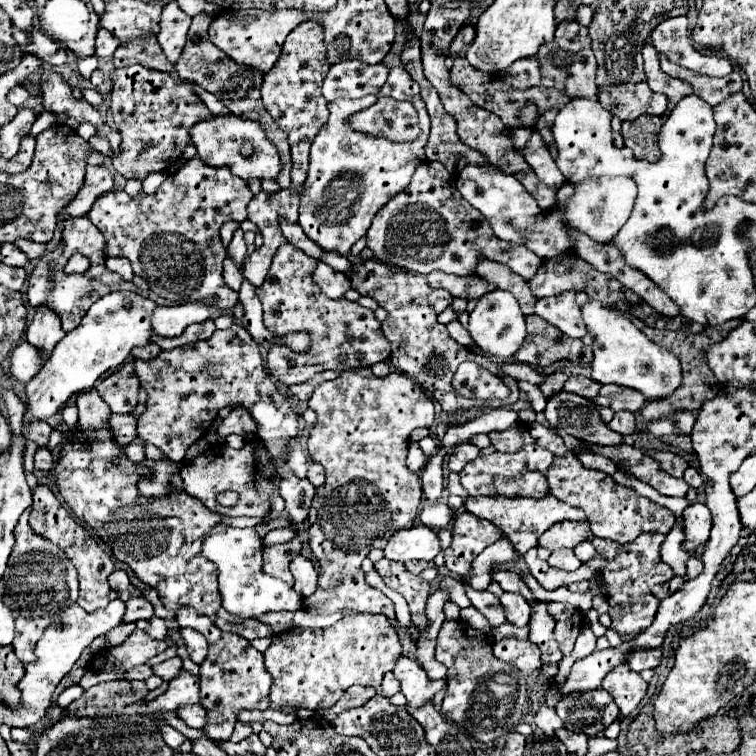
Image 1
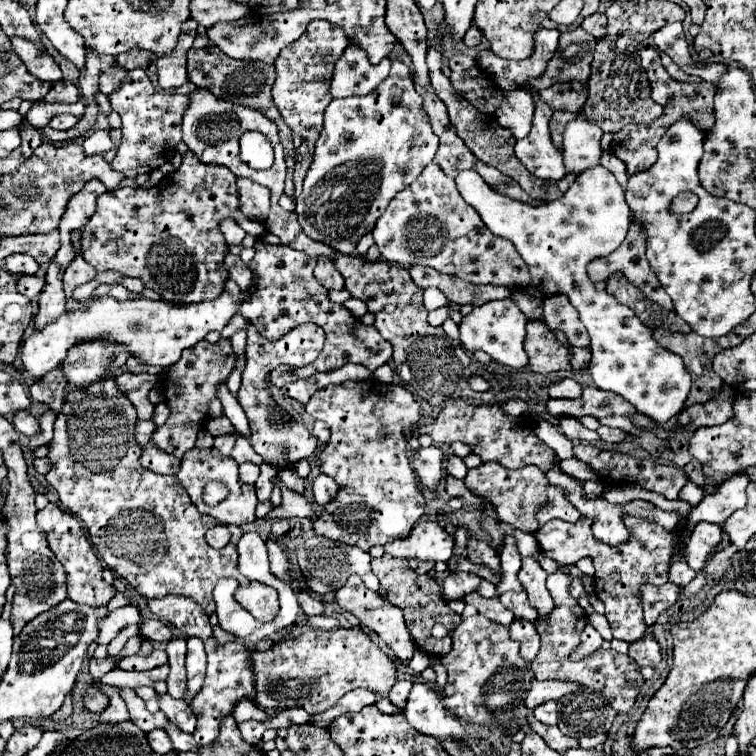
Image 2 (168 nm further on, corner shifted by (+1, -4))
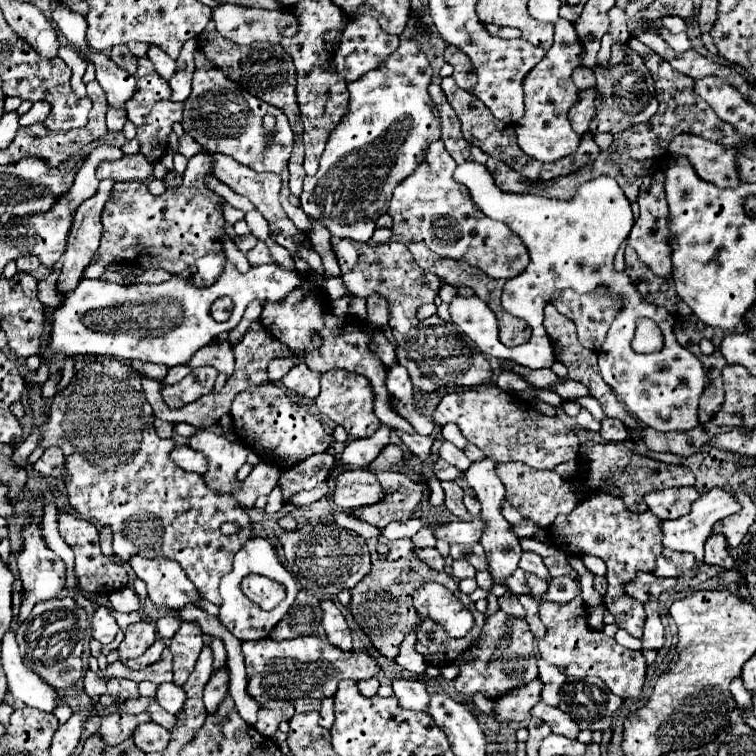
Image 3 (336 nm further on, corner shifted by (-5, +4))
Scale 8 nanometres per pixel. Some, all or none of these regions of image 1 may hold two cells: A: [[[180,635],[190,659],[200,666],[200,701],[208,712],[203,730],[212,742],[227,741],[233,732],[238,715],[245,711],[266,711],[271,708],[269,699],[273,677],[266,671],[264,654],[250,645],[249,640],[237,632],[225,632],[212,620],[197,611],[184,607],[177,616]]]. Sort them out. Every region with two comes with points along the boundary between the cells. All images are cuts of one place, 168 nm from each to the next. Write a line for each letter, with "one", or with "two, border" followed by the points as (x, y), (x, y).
A: two, border (181, 628), (194, 628), (206, 640), (208, 644), (207, 651), (199, 664)

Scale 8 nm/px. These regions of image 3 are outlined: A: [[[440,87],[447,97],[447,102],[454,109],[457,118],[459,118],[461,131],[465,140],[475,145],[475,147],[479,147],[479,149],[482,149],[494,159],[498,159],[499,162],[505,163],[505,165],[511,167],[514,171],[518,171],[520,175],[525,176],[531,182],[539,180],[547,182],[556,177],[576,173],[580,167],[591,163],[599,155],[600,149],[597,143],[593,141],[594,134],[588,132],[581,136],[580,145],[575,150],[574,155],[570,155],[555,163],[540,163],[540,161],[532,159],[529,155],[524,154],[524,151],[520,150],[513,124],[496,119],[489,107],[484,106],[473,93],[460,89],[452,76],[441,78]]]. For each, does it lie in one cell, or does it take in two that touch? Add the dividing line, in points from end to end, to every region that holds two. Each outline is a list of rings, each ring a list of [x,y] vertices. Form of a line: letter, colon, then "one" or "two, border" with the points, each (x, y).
A: one

